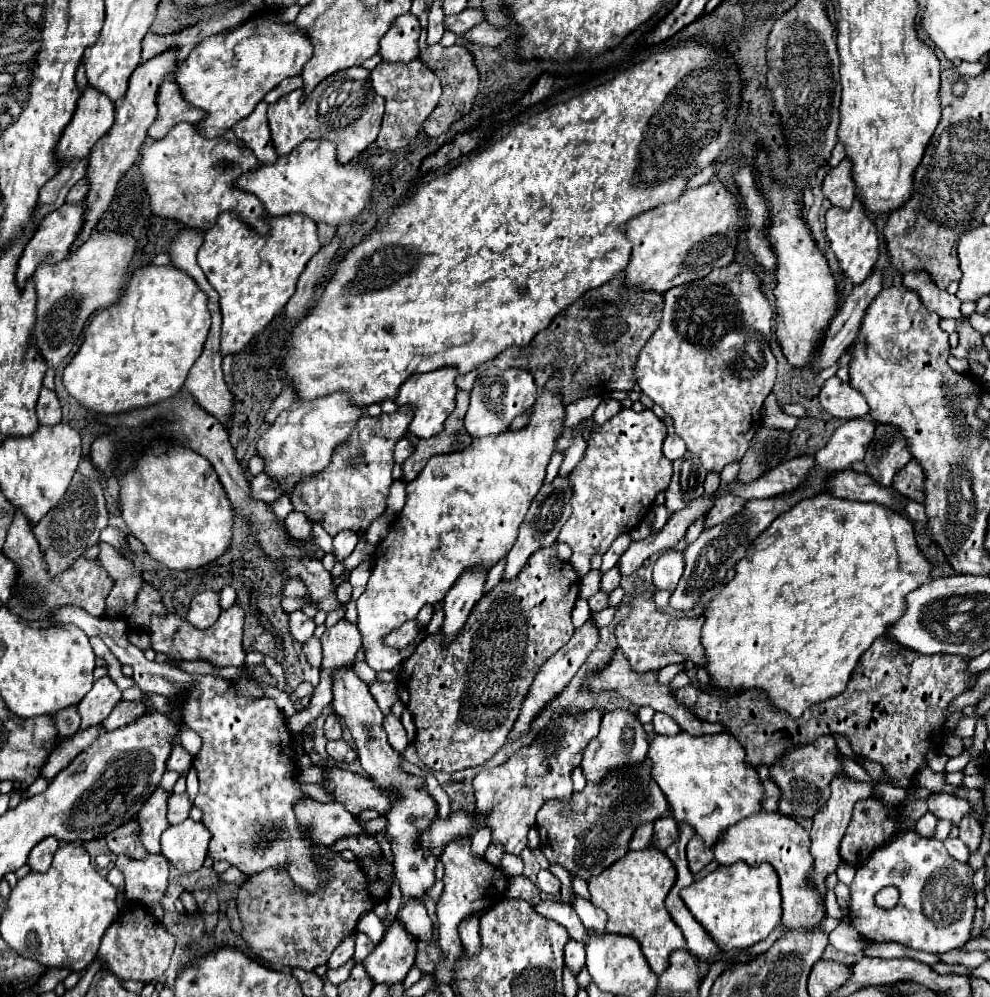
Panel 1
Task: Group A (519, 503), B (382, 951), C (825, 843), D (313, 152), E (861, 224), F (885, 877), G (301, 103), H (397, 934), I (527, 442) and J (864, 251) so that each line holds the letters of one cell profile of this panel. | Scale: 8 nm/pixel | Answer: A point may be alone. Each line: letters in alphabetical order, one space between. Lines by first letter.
A I
B H
C
D
E J
F
G

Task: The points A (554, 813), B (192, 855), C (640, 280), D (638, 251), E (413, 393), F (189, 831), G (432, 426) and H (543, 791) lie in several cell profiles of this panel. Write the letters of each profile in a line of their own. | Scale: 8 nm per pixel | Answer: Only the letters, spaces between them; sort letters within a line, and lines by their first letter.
A
B F
C D
E G
H

